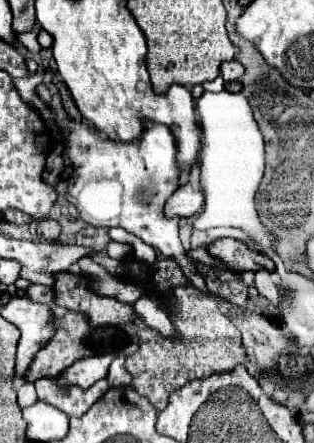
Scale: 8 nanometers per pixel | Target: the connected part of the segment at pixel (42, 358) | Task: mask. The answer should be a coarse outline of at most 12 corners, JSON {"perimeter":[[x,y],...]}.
{"perimeter":[[79,312],[55,320],[53,340],[29,368],[29,382],[57,378],[95,352]]}

